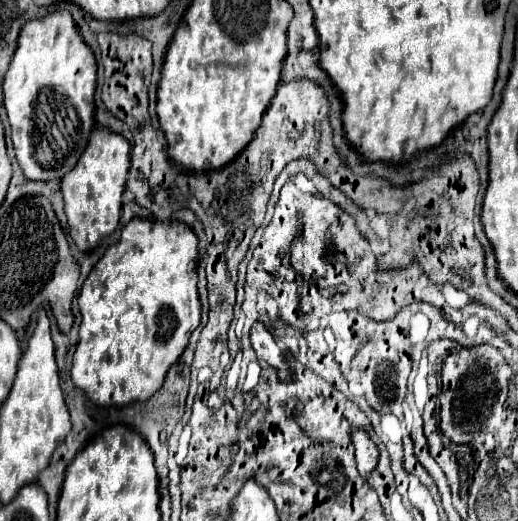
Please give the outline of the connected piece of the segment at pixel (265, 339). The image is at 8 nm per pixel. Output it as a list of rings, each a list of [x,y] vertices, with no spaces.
[[[255,322],[251,326],[251,344],[253,344],[253,350],[257,352],[259,362],[265,362],[265,364],[273,366],[281,374],[281,382],[291,380],[291,368],[289,368],[289,362],[287,362],[287,350],[281,348],[275,342],[275,336],[265,328],[263,322]]]

